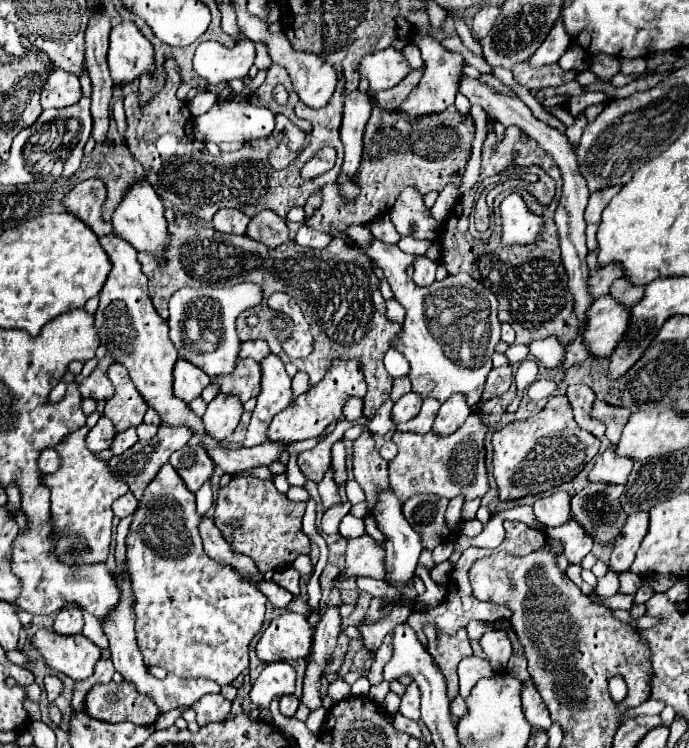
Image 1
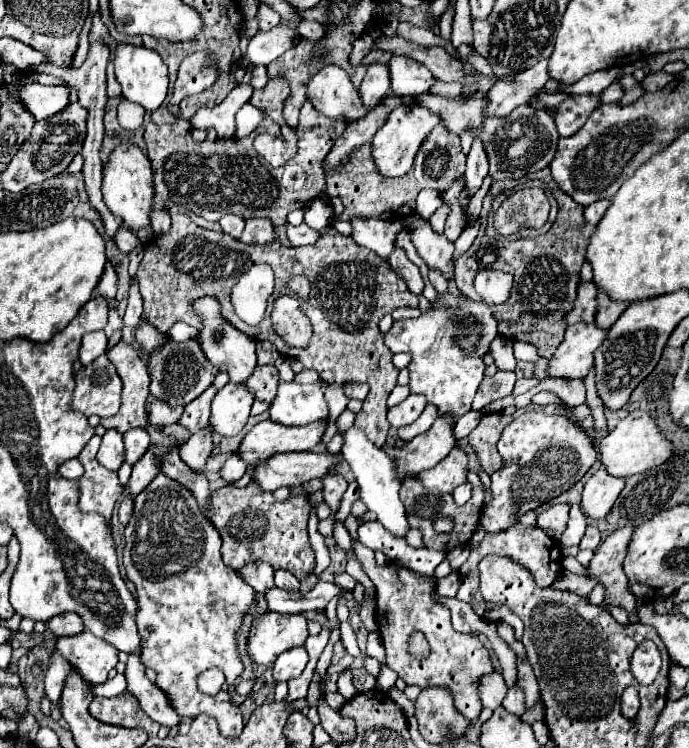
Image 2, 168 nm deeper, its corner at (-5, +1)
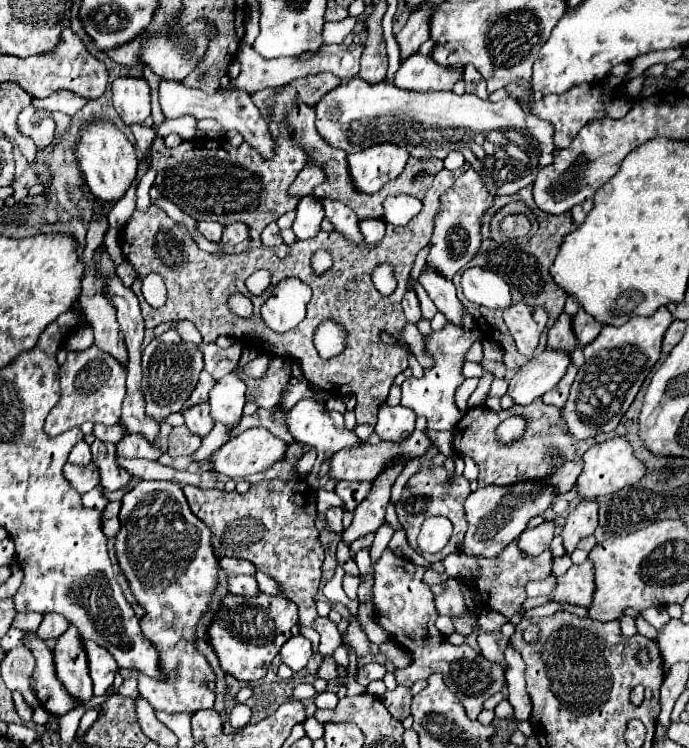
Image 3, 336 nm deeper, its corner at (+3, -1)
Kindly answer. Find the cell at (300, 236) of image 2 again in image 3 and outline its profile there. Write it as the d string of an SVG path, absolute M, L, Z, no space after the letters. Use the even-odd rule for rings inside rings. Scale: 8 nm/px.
M275 222L269 224L269 226L263 230L263 234L261 234L261 242L263 242L263 246L267 246L267 248L277 248L277 246L283 244L281 230L279 230L279 226L277 226Z

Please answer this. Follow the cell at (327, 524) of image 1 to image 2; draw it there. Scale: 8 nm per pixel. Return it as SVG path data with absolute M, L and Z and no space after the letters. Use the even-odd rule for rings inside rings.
M352 541L352 544L355 548L355 556L359 558L365 574L371 578L371 582L377 588L377 596L375 596L377 622L379 622L383 646L387 650L389 668L393 668L399 674L399 678L403 678L407 684L419 684L421 688L431 684L449 686L457 710L461 710L465 718L475 720L483 710L479 698L479 680L485 674L495 672L487 648L479 642L477 636L459 634L453 630L449 608L437 602L433 598L433 588L425 586L423 582L427 574L419 574L405 566L397 566L395 562L377 566L371 550L365 550L365 546L361 546L359 541ZM413 632L421 632L429 642L431 652L427 656L413 656L409 652L409 636Z

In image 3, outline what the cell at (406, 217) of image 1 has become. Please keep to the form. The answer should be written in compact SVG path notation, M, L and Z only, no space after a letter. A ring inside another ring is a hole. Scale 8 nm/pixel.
M425 266L423 272L419 274L419 282L427 290L427 294L435 302L435 306L447 316L447 320L453 324L461 324L461 314L465 308L457 300L455 286L451 280L445 280L445 276L441 276L439 272L433 272L433 268Z

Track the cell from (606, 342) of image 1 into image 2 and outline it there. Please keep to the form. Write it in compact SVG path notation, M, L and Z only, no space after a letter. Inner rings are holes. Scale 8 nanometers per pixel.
M573 324L567 328L563 342L549 358L547 376L549 378L585 378L589 368L593 368L593 350L601 346L607 330L595 326Z

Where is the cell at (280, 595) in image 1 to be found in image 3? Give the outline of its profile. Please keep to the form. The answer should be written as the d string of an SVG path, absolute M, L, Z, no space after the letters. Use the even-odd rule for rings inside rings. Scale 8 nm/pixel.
M223 558L221 560L221 568L227 576L239 576L239 574L255 574L257 566L249 564L249 560L241 560L241 558Z

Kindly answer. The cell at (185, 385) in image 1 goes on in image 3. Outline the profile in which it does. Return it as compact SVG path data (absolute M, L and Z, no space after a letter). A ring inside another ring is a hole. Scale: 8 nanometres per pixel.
M175 330L163 332L159 338L153 338L145 348L143 348L143 396L145 396L145 412L153 420L163 420L167 414L179 412L185 404L185 400L191 396L201 370L205 368L203 354L199 348L191 342L183 342Z

